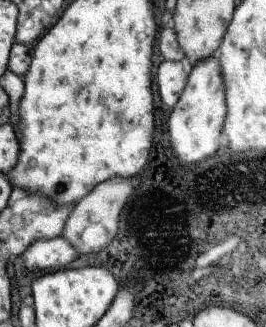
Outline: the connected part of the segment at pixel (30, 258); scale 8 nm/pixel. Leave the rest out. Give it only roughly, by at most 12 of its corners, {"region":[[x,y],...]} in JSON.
{"region":[[61,235],[32,242],[20,255],[26,269],[61,270],[76,249]]}

